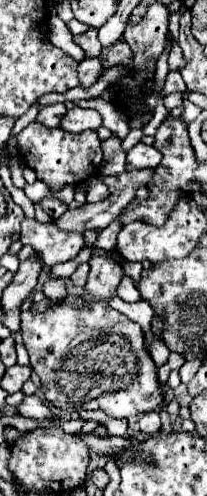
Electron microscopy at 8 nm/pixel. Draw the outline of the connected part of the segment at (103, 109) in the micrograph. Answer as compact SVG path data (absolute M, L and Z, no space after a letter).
M101 97L93 99L76 100L74 103L82 108L90 107L97 110L103 120L103 125L118 136L122 141L127 136L130 128L127 123L127 116L115 104L104 101Z

